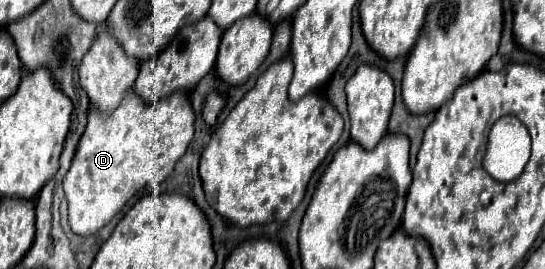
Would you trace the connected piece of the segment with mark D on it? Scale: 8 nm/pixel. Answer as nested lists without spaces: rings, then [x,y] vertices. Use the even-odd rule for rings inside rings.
[[[129,91],[111,115],[89,111],[85,133],[77,145],[71,169],[63,179],[73,233],[85,237],[97,233],[139,189],[163,183],[171,175],[175,163],[185,155],[187,145],[193,139],[193,125],[195,113],[183,91],[177,91],[151,107],[147,107],[135,91]]]

